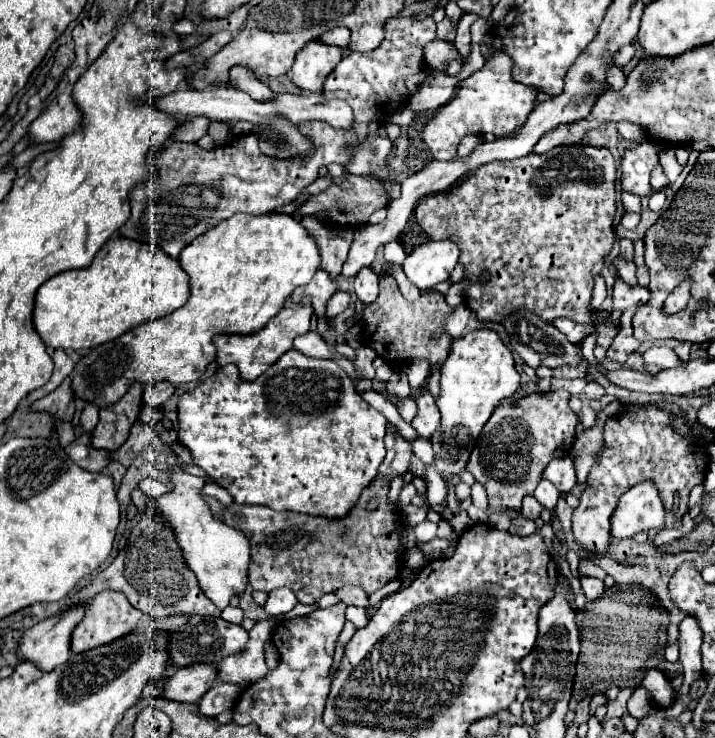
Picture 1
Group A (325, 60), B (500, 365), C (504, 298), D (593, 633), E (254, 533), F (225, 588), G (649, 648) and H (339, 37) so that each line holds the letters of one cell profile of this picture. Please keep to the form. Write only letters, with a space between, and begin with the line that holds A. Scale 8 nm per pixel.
A
B
C
D G
E
F
H

